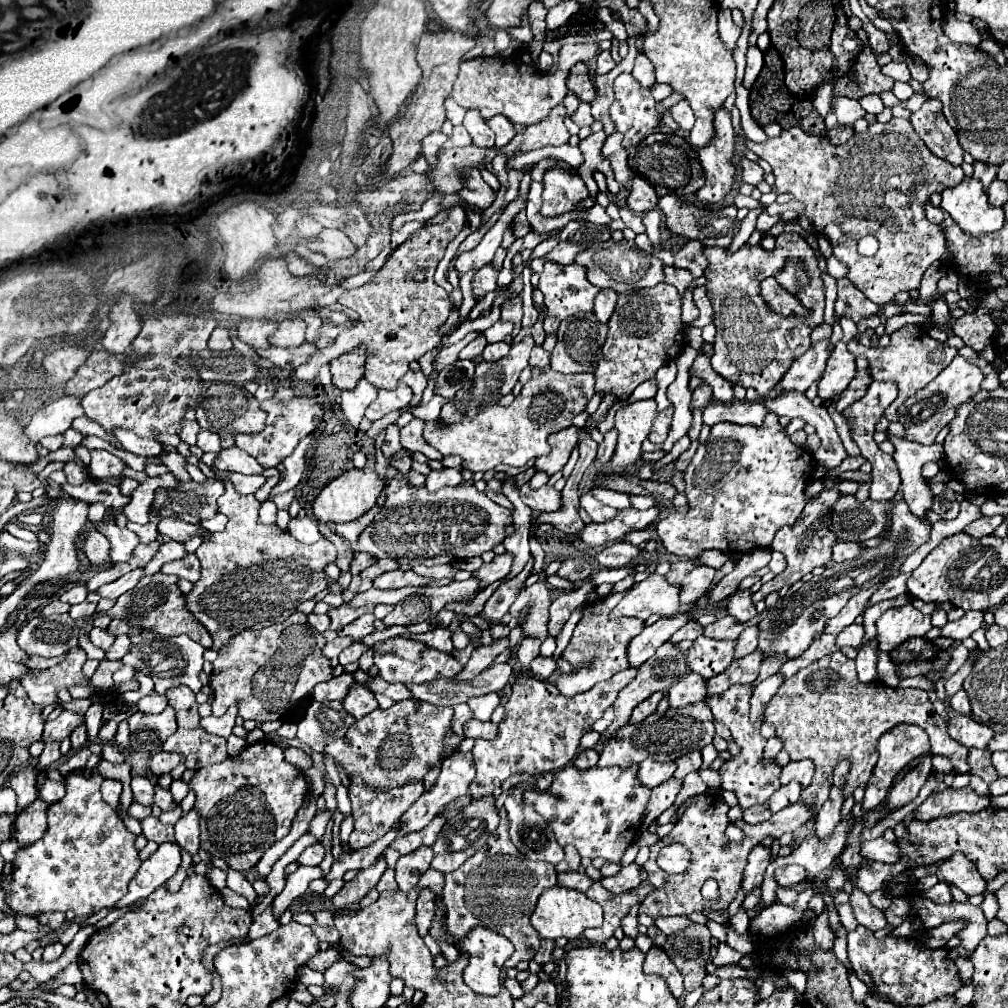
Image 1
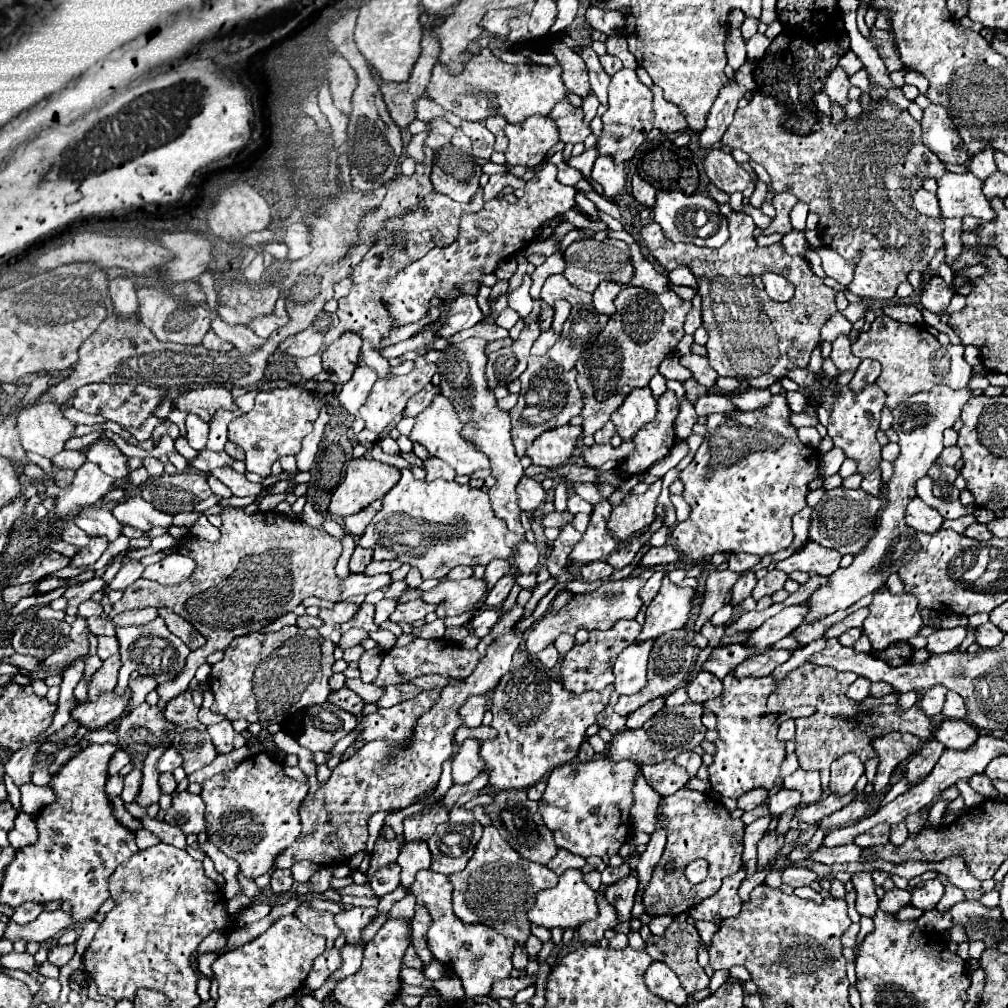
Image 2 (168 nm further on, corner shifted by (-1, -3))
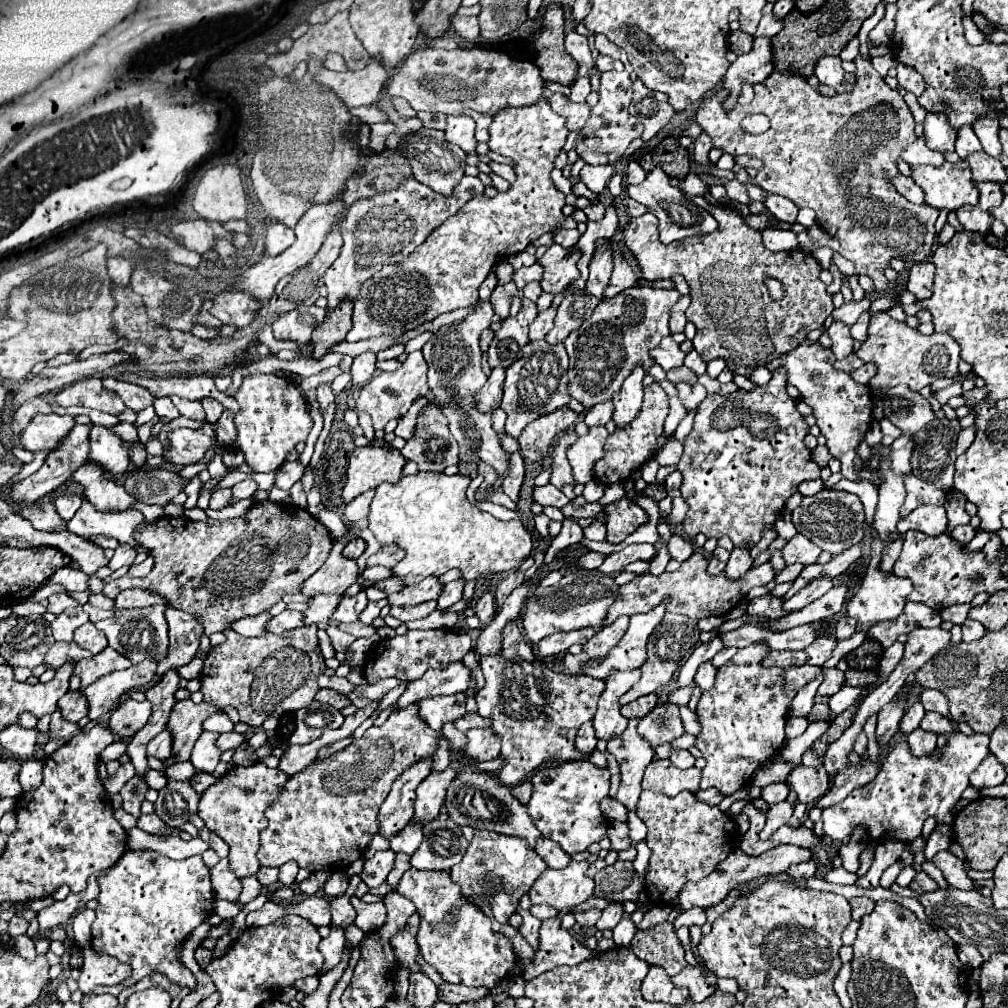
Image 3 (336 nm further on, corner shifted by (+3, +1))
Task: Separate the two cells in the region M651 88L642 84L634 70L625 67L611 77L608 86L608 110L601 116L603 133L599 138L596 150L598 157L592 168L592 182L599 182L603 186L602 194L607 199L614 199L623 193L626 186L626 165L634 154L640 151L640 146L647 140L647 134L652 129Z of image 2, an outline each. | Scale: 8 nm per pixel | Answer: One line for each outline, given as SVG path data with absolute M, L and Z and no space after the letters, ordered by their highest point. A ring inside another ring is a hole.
M623 67L611 77L608 110L600 117L603 133L596 145L598 155L610 157L615 164L625 164L640 151L640 146L647 140L647 134L652 129L652 98L651 88L639 81L634 70Z
M598 155L595 159L595 163L591 172L592 182L599 182L603 186L601 190L602 194L607 197L607 199L614 199L617 195L623 193L626 186L626 165L625 164L615 164L610 157Z

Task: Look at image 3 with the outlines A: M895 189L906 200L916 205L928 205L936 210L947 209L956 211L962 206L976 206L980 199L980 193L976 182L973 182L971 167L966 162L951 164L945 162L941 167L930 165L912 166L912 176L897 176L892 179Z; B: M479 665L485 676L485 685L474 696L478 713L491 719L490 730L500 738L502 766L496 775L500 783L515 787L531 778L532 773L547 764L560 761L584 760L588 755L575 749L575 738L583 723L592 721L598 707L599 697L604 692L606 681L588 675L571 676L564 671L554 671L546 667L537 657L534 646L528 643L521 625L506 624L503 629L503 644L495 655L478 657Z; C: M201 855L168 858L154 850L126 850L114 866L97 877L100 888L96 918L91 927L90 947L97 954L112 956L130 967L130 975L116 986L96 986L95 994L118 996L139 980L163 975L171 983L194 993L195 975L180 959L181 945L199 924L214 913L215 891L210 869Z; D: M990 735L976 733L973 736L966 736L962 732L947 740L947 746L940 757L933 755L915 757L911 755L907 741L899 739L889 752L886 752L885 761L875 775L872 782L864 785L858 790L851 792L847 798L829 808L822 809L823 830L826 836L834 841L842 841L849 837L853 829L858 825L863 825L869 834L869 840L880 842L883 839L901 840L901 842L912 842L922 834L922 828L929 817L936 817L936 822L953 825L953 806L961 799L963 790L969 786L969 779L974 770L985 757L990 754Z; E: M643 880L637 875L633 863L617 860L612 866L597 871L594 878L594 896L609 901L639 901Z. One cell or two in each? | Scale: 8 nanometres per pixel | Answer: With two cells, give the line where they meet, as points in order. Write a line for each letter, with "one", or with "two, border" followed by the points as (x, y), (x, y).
A: two, border (911, 176), (924, 193), (925, 204)
B: one
C: one
D: one
E: one

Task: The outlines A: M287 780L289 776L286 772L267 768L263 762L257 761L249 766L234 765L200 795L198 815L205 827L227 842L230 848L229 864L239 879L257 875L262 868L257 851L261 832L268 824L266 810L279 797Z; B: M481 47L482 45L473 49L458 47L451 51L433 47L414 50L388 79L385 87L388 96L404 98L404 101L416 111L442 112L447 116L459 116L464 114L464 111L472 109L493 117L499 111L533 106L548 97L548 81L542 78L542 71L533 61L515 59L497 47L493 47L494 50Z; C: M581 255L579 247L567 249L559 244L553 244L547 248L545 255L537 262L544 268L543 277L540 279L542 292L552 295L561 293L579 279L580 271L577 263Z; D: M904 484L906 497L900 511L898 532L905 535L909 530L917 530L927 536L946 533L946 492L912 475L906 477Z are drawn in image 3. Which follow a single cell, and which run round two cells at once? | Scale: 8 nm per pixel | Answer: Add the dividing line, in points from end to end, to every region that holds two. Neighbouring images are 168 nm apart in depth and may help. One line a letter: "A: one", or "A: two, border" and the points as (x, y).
A: one
B: one
C: one
D: two, border (943, 505), (920, 504), (900, 519)

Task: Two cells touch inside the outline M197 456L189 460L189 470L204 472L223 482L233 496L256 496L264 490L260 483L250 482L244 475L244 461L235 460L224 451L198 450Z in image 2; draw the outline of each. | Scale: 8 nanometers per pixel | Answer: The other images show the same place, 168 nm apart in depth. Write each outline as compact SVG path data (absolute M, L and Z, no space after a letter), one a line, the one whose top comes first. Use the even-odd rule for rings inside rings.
M207 447L203 450L198 450L197 456L189 460L189 470L204 472L210 475L210 472L219 467L232 467L237 472L245 474L246 467L244 461L235 460L224 451L209 450Z
M219 467L210 472L210 475L215 476L220 482L223 482L233 496L256 496L264 490L260 483L255 484L250 482L245 475L237 472L232 467Z

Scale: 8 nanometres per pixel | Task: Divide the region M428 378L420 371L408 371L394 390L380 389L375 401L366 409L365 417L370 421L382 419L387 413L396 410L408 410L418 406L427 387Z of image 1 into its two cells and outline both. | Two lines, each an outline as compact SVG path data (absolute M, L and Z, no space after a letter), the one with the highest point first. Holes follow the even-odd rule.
M420 370L420 371L408 371L406 375L403 377L403 383L406 383L409 385L409 387L412 389L413 396L412 400L408 404L404 410L408 410L410 407L418 406L420 403L420 399L423 396L422 392L424 391L425 387L427 387L427 380L428 378L426 375Z
M400 382L394 390L380 389L375 401L366 409L365 417L370 421L377 421L391 411L404 410L412 400L412 396L412 389L403 382Z

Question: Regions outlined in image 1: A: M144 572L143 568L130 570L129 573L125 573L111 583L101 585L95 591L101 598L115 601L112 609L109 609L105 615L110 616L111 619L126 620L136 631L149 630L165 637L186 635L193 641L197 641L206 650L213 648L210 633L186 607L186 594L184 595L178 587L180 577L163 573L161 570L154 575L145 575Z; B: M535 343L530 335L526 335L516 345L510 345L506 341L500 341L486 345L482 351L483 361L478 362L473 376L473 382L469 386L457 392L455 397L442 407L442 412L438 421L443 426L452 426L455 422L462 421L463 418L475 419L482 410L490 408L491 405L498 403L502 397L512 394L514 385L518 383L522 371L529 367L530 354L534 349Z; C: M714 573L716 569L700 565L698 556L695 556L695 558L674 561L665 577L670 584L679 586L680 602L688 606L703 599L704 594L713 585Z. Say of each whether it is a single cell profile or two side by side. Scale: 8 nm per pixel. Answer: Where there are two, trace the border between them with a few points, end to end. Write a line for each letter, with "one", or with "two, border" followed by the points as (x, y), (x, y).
A: two, border (143, 573), (138, 582), (129, 591), (124, 592), (116, 601)
B: two, border (511, 345), (509, 351), (497, 360), (483, 361)
C: one

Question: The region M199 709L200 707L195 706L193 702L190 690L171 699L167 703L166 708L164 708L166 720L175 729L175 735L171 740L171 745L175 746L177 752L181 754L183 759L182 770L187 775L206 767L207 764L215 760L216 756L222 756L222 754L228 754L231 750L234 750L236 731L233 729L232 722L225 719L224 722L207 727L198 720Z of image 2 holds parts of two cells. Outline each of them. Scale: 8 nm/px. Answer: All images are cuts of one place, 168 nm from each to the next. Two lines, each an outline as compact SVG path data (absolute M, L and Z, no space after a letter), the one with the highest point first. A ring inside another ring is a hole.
M190 690L171 699L164 708L166 720L175 729L171 745L181 754L182 770L187 775L206 767L217 756L208 727L198 720L199 709Z
M229 720L208 726L207 732L211 735L211 741L215 746L217 756L228 754L234 750L234 739L236 731Z

